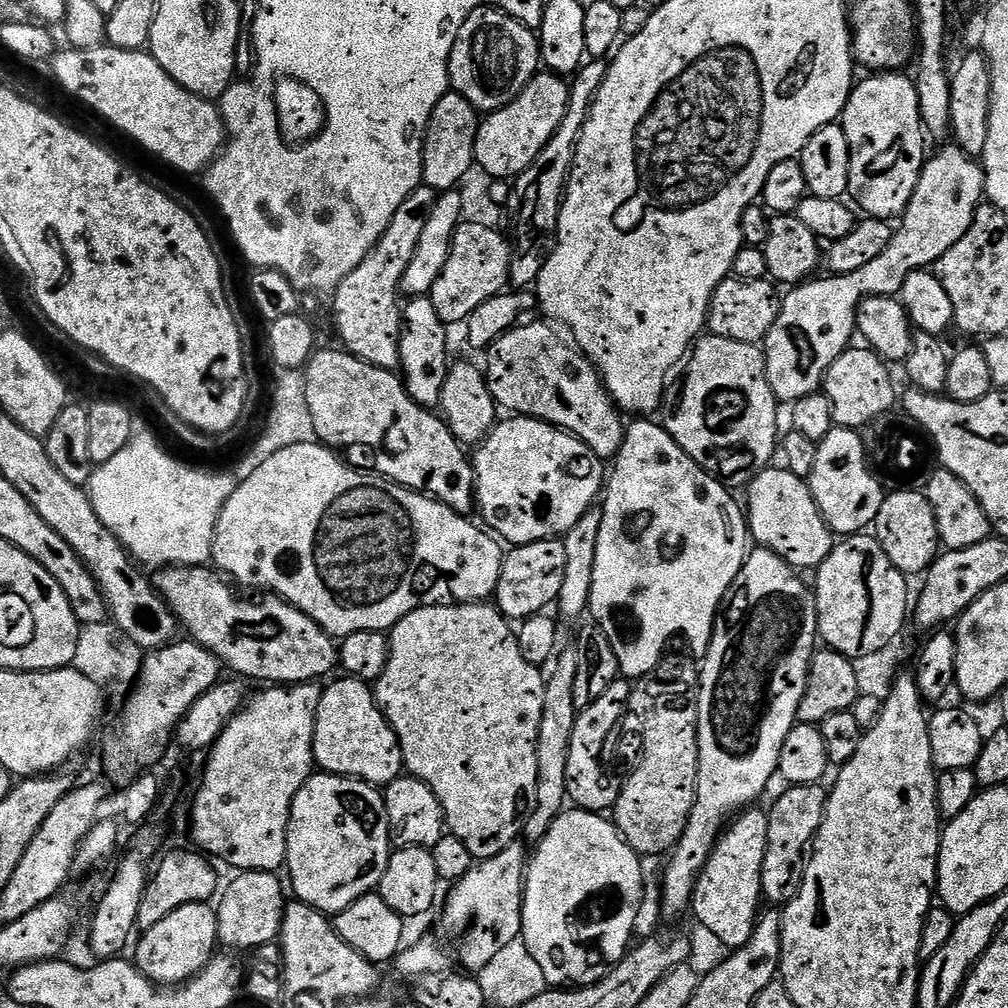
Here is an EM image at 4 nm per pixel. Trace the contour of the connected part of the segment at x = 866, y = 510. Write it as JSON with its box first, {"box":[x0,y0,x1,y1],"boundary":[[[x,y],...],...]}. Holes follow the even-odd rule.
{"box":[806,426,886,538],"boundary":[[[833,426],[816,445],[814,470],[806,477],[814,502],[833,533],[847,538],[871,529],[886,492],[868,468],[864,437],[857,429]],[[841,532],[841,533],[840,533]]]}

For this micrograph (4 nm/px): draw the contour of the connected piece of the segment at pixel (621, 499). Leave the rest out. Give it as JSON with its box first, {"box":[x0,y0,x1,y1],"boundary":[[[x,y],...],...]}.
{"box":[590,418,750,678],"boundary":[[[636,418],[633,424],[629,423],[624,429],[624,441],[620,452],[614,458],[616,469],[611,469],[606,480],[606,491],[602,496],[602,530],[598,530],[598,555],[594,557],[594,582],[592,583],[592,598],[590,601],[590,616],[596,627],[600,628],[610,638],[610,646],[614,646],[614,654],[618,658],[620,676],[624,678],[643,678],[651,676],[656,667],[660,665],[665,655],[664,647],[671,636],[681,632],[688,636],[692,643],[691,655],[703,658],[708,653],[708,643],[712,637],[712,627],[716,625],[716,614],[728,594],[728,587],[734,582],[738,570],[742,570],[744,559],[750,551],[750,533],[748,521],[743,507],[736,505],[729,489],[715,476],[711,476],[704,468],[700,468],[681,450],[674,442],[674,438],[659,423],[651,424],[651,419]]]}

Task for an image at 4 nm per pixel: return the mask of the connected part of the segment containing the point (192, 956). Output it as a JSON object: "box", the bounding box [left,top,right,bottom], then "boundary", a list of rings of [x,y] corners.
{"box":[134,903,218,986],"boundary":[[[211,903],[184,905],[166,915],[157,925],[142,932],[137,939],[134,963],[147,980],[157,986],[175,986],[198,975],[208,965],[218,948],[216,909]]]}

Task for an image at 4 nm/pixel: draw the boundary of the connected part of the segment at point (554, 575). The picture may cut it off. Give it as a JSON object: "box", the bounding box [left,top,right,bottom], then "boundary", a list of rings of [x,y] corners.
{"box":[494,538,566,622],"boundary":[[[557,538],[535,540],[533,544],[521,544],[511,551],[502,562],[494,604],[510,622],[523,622],[541,615],[559,601],[562,582],[566,579],[566,546],[563,539]]]}

